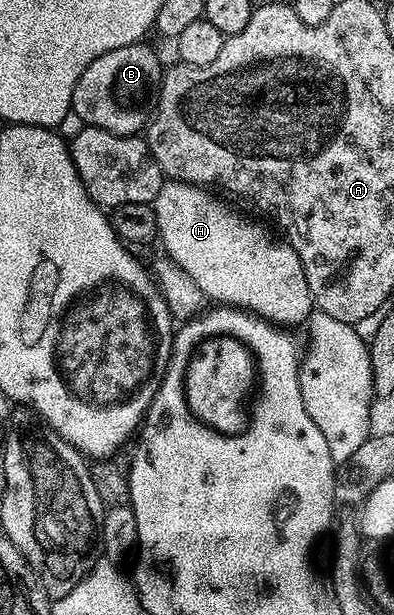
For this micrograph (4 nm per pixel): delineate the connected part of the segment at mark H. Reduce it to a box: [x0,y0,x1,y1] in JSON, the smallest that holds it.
[153,180,313,326]

